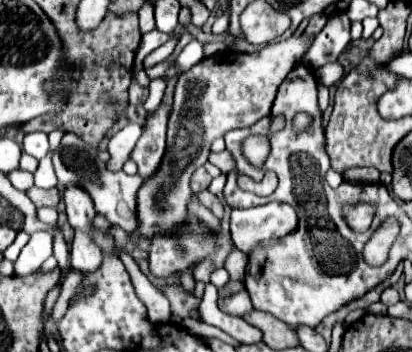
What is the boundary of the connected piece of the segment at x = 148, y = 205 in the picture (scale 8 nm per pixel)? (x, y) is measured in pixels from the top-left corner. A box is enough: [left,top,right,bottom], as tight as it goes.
[136,35,314,243]

